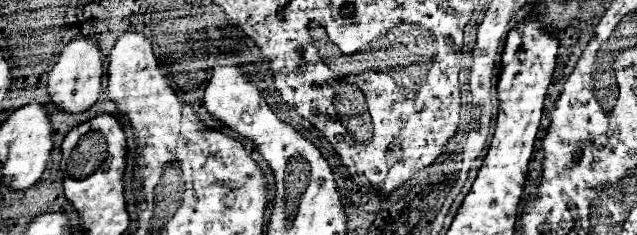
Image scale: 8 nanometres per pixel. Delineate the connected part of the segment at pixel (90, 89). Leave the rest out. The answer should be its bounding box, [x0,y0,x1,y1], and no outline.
[47,35,103,113]

